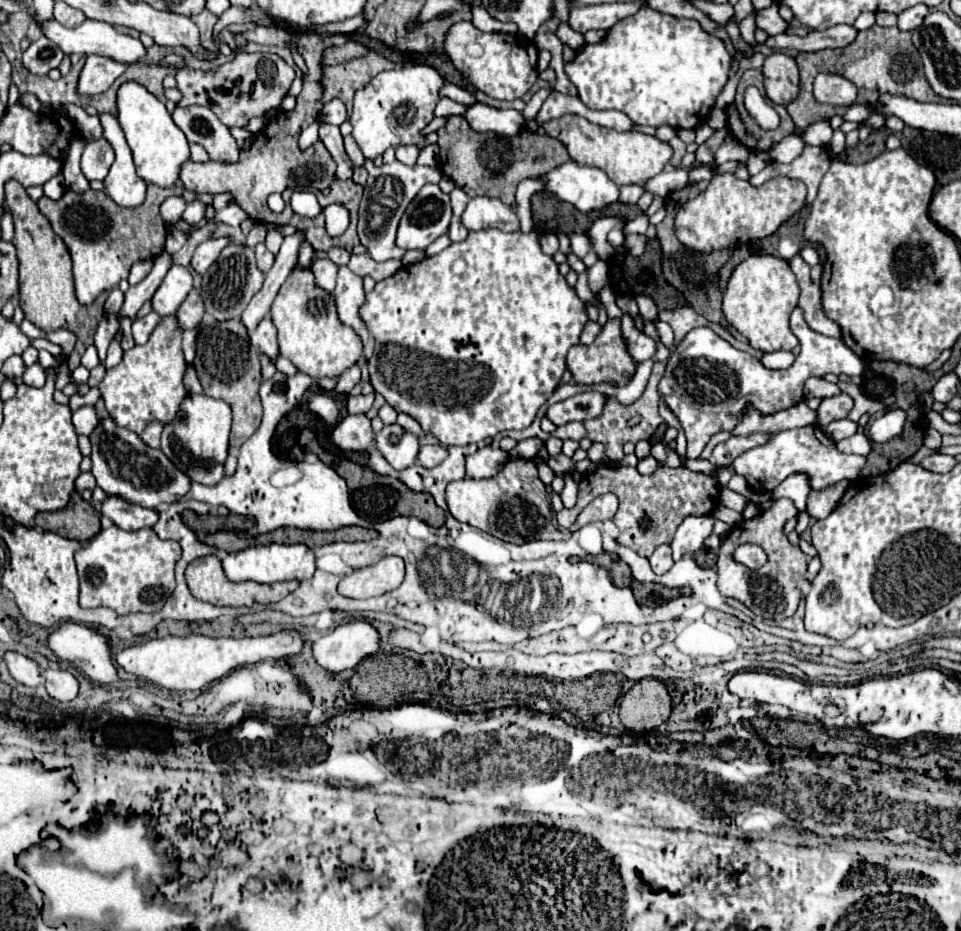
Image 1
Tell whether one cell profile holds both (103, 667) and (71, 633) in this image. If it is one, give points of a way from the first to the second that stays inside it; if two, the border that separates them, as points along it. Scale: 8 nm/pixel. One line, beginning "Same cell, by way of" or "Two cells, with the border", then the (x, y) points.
Same cell, by way of (85, 646)

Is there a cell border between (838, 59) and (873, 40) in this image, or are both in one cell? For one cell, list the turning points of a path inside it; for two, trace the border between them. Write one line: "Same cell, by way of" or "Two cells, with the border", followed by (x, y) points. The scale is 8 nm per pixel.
Same cell, by way of (854, 49)

